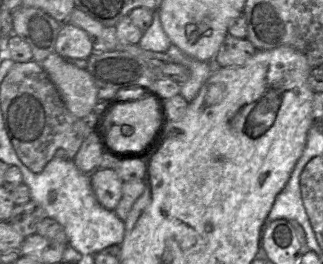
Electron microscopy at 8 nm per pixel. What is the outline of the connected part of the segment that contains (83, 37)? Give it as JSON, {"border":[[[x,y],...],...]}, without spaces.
{"border":[[[63,23],[58,33],[55,53],[65,59],[88,59],[93,54],[92,41],[83,29]]]}

